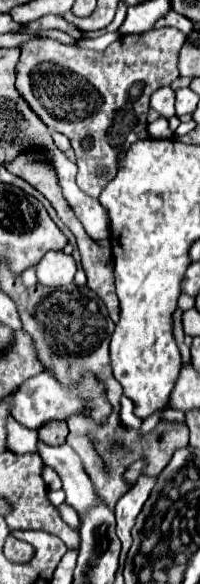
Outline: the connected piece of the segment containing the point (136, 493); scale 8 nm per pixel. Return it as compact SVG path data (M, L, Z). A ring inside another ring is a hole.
M141 475L138 483L134 485L115 505L114 513L117 517L117 537L123 543L123 551L121 551L121 561L127 555L129 547L131 547L131 529L135 525L135 519L141 511L141 507L145 505L151 489L156 483L156 476L149 477Z

